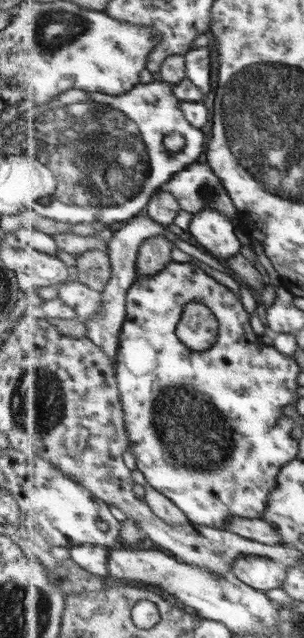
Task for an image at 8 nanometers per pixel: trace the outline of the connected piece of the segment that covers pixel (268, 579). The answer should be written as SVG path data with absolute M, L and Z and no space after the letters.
M250 555L239 558L232 571L244 583L265 592L282 588L288 577L288 568L270 557Z

